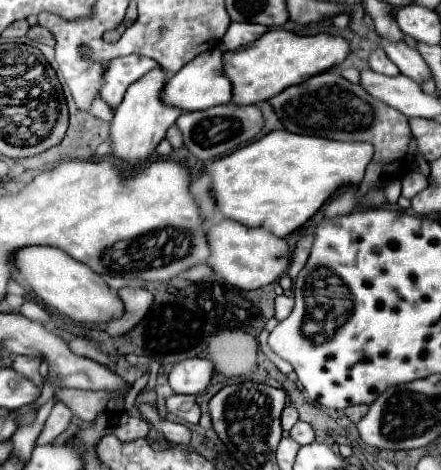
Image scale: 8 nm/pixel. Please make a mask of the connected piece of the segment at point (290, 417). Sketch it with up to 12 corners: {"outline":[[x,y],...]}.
{"outline":[[286,404],[282,412],[282,430],[288,436],[298,422],[296,408]]}

